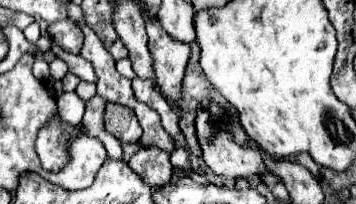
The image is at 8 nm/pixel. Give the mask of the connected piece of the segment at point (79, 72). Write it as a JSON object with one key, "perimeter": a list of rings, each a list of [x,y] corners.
{"perimeter":[[[52,42],[52,46],[56,46],[56,56],[62,58],[66,64],[70,64],[70,70],[72,74],[76,74],[80,80],[86,80],[86,82],[96,82],[96,76],[94,76],[94,68],[90,62],[86,62],[82,56],[76,56],[76,54],[70,54],[66,50],[62,50],[56,42]]]}

